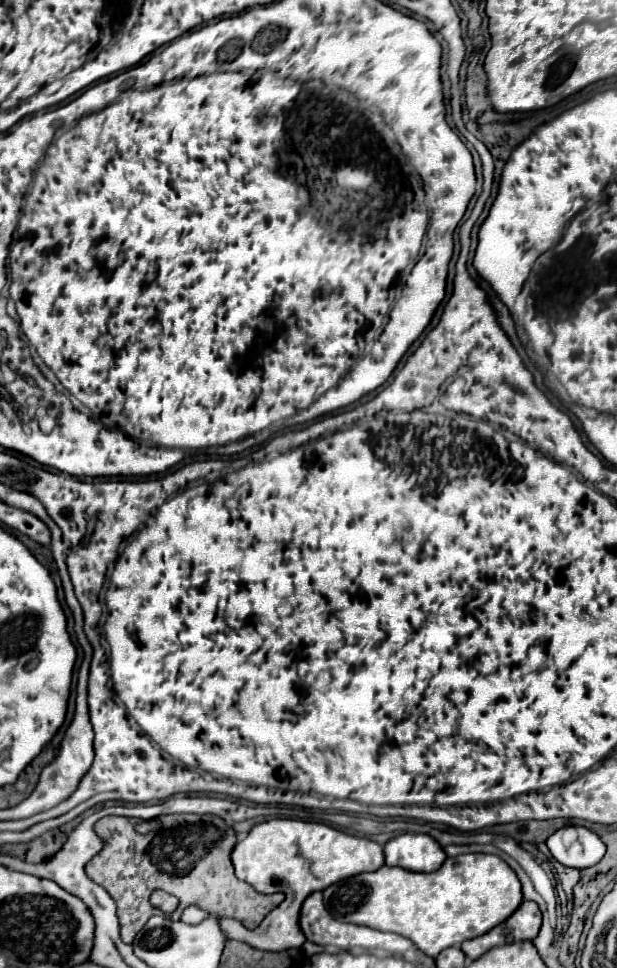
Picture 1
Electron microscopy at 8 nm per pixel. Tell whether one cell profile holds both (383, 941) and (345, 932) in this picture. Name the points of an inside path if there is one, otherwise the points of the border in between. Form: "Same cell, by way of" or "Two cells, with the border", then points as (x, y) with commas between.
Same cell, by way of (364, 938)

